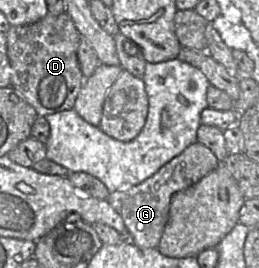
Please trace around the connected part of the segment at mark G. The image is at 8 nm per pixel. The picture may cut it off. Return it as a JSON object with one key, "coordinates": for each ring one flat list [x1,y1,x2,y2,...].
{"coordinates":[[195,142,140,184,111,192,107,201,121,215,137,247,157,248,169,218,172,196,197,183,215,170,219,163,209,148]]}

